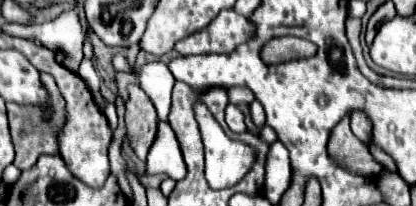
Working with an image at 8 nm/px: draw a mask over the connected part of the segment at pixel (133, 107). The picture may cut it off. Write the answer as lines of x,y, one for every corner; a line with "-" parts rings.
129,86
129,100
125,102
125,124
127,138
135,156
145,162
147,152
157,138
157,114
149,96
139,86

